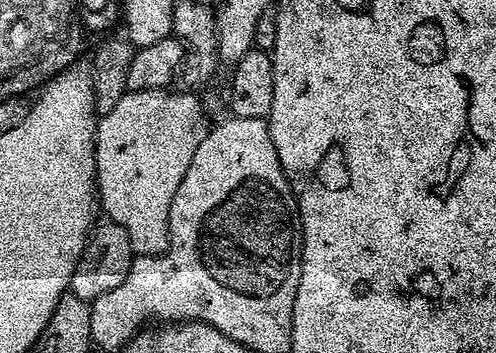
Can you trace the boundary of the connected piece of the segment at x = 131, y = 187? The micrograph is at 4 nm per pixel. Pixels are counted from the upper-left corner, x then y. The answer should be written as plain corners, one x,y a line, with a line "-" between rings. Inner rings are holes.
143,90
142,92
126,91
111,111
104,113
97,122
97,196
99,208
106,212
108,219
127,230
127,238
131,238
131,246
137,256
160,256
169,249
169,211
171,198
175,198
175,190
179,190
179,182
183,182
183,174
187,174
187,166
191,166
191,158
195,158
195,150
199,150
199,142
203,142
207,131
205,124
205,108
201,105
200,95
189,90

